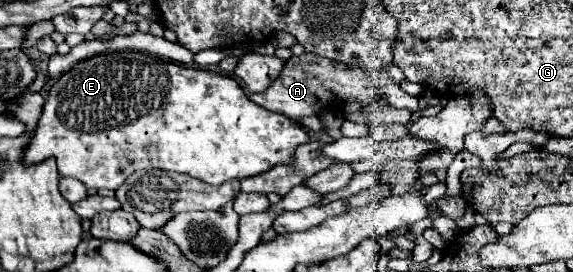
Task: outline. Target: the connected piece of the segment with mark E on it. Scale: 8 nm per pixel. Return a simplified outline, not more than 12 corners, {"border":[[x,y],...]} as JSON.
{"border":[[127,52],[51,86],[23,150],[117,190],[291,164],[231,76]]}

